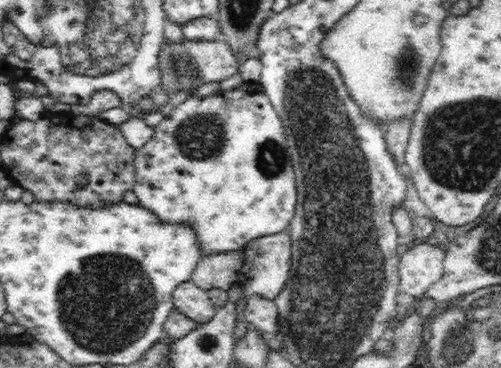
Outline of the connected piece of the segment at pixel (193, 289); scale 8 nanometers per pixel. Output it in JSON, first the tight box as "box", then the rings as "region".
{"box":[172,280,217,324],"region":[[[191,280],[181,283],[172,296],[174,307],[197,324],[207,323],[215,317],[217,308],[213,306],[208,293]]]}

